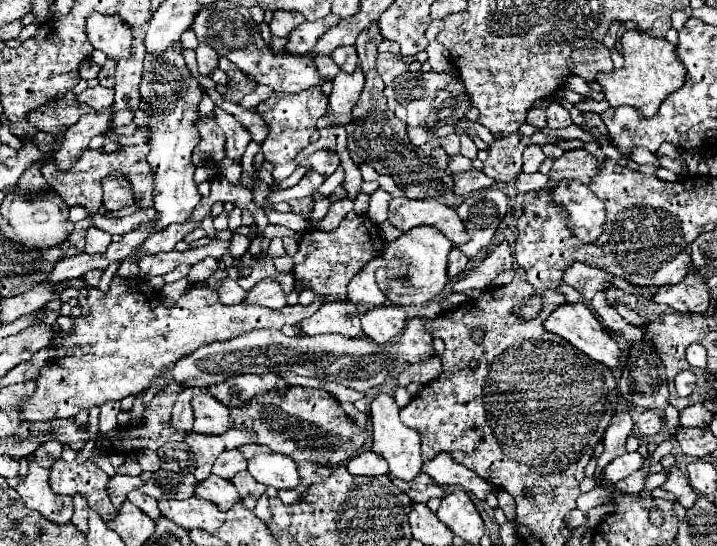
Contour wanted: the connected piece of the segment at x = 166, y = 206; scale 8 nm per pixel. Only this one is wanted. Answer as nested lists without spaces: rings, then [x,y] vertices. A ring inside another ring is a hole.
[[[174,43],[164,53],[146,53],[144,57],[144,71],[140,83],[140,97],[144,103],[144,111],[148,111],[148,121],[144,123],[144,131],[148,133],[150,153],[146,157],[150,171],[154,173],[154,209],[156,219],[150,223],[136,225],[130,233],[124,235],[120,243],[112,243],[104,255],[76,255],[66,257],[56,263],[50,279],[54,283],[62,279],[78,279],[90,269],[106,269],[114,261],[122,261],[134,249],[138,249],[152,233],[168,227],[170,223],[184,223],[190,219],[192,209],[196,207],[200,193],[194,181],[194,165],[192,165],[192,151],[200,143],[200,133],[196,131],[198,119],[198,103],[204,95],[202,85],[194,79],[184,63],[182,57],[182,43]]]

